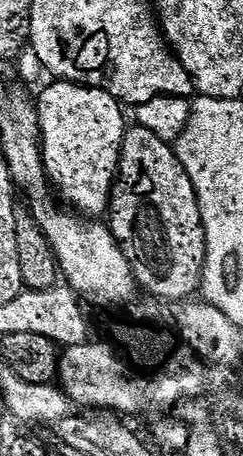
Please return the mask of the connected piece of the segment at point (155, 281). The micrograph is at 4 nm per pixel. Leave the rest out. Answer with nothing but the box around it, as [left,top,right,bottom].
[107,124,205,303]

